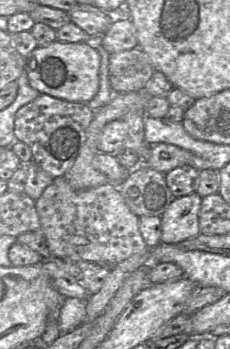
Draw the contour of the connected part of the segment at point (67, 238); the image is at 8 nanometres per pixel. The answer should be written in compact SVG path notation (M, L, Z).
M65 177L55 178L41 197L35 201L41 230L46 238L48 254L64 261L88 261L105 266L114 266L135 254L151 250L139 230L139 217L125 203L118 187L111 184L96 188L75 191Z

